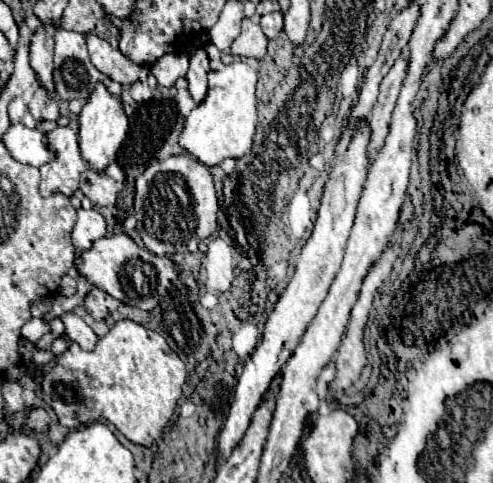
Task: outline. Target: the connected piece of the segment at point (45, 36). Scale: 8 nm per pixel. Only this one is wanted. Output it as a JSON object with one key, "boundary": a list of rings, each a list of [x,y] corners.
{"boundary":[[[62,19],[52,23],[40,23],[30,43],[30,65],[36,71],[40,83],[50,91],[50,97],[54,97],[54,83],[52,83],[54,35],[56,35],[56,29],[60,29],[60,25],[62,25]]]}

